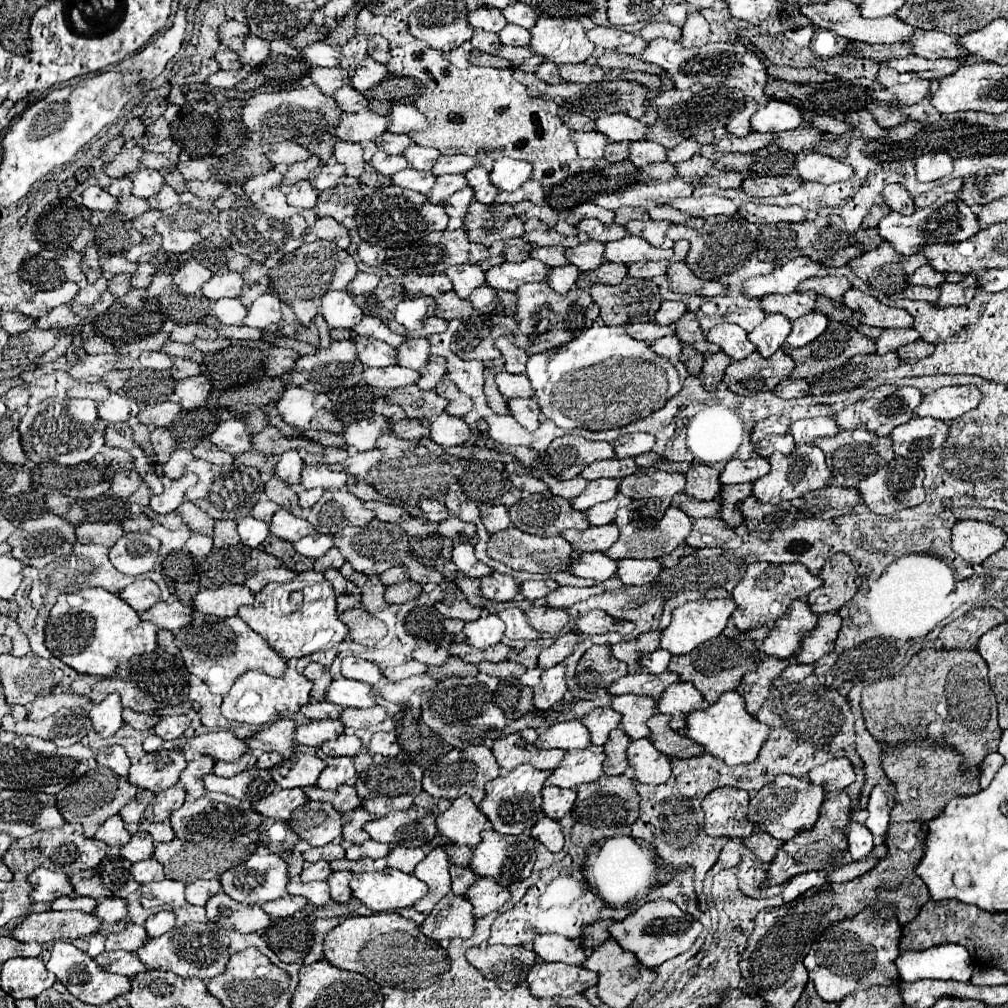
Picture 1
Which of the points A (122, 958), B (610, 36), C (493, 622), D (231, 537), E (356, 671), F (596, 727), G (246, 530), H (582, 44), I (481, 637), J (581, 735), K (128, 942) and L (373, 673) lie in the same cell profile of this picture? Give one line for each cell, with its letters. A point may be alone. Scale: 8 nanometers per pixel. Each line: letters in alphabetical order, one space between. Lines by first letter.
A
B
C I
D
E L
F
G
H
J
K

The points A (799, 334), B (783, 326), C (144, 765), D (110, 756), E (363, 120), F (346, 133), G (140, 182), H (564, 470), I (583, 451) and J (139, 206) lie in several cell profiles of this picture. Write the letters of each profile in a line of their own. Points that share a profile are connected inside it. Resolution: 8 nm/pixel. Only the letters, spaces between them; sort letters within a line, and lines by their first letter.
A
B
C
D
E F
G
H I
J

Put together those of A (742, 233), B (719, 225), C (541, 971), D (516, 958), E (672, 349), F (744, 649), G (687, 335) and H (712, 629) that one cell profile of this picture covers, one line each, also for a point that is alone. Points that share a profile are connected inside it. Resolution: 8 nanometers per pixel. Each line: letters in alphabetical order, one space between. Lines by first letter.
A B
C
D
E
F
G
H

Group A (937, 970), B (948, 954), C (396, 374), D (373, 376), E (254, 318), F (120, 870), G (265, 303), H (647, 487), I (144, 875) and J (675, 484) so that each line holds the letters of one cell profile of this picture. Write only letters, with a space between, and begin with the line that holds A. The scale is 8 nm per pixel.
A B
C D
E G
F
H J
I

